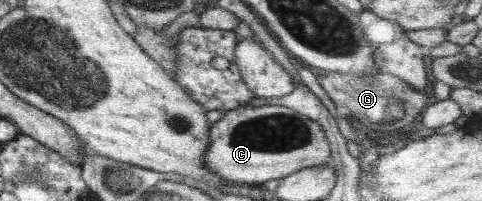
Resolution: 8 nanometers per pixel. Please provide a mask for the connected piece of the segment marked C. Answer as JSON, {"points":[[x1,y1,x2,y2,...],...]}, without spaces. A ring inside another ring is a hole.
{"points":[[244,105,228,110,220,120,211,124,209,134,210,145,203,160,211,172,221,175,226,181,264,183,270,179,280,180,299,169,324,165,331,161,331,149,320,124,280,105]]}

